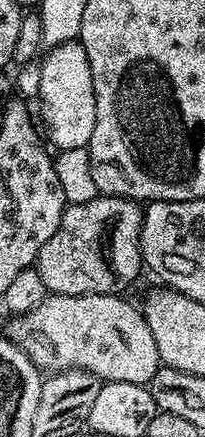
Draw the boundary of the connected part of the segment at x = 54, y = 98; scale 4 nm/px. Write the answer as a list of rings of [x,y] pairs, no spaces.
[[[76,40],[54,46],[46,54],[39,64],[41,84],[37,95],[43,106],[41,116],[48,128],[46,137],[56,151],[88,147],[96,123],[96,96],[85,50]]]

